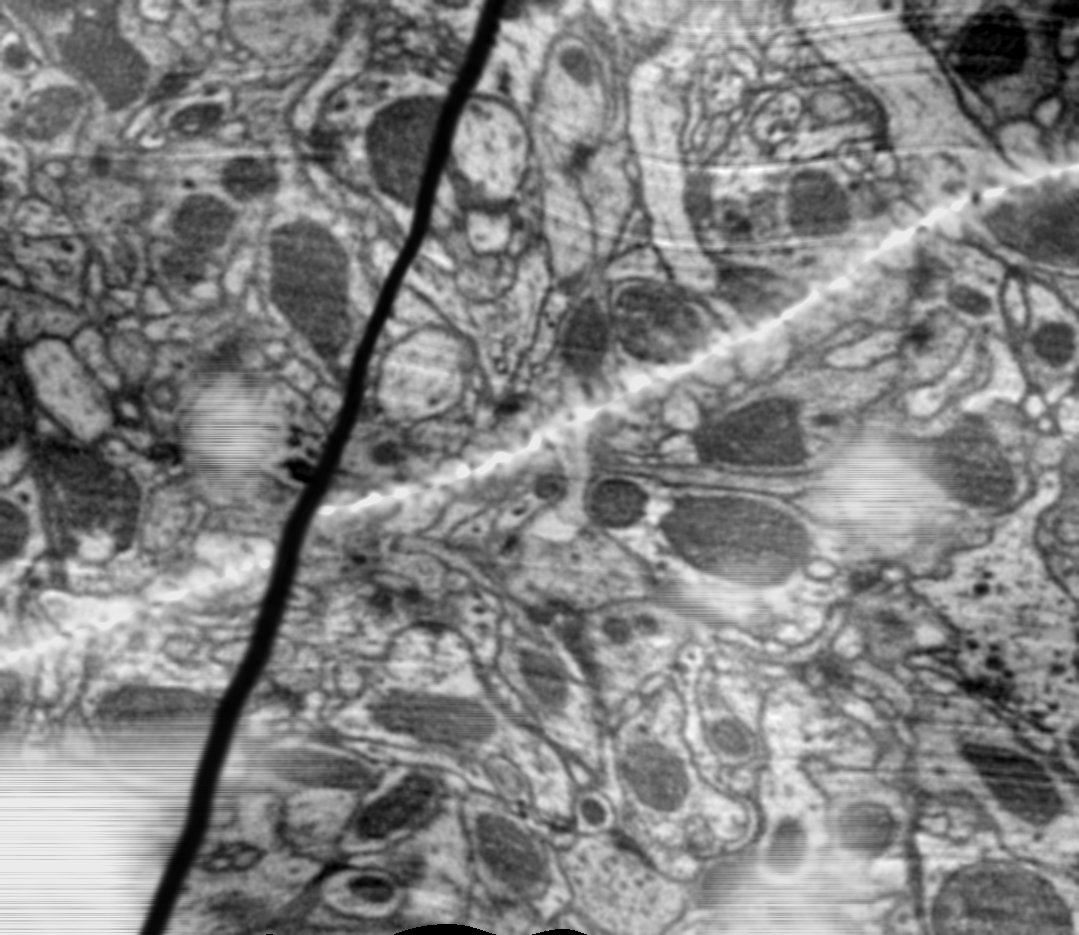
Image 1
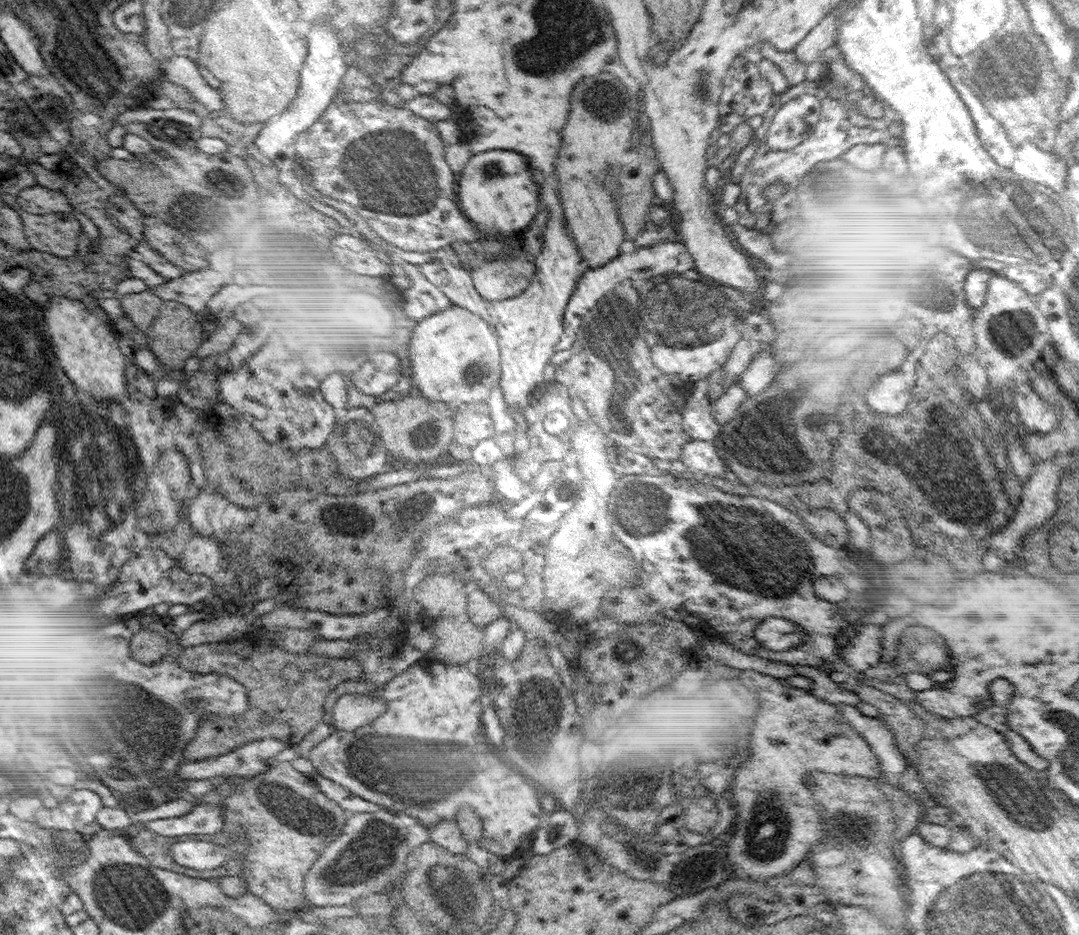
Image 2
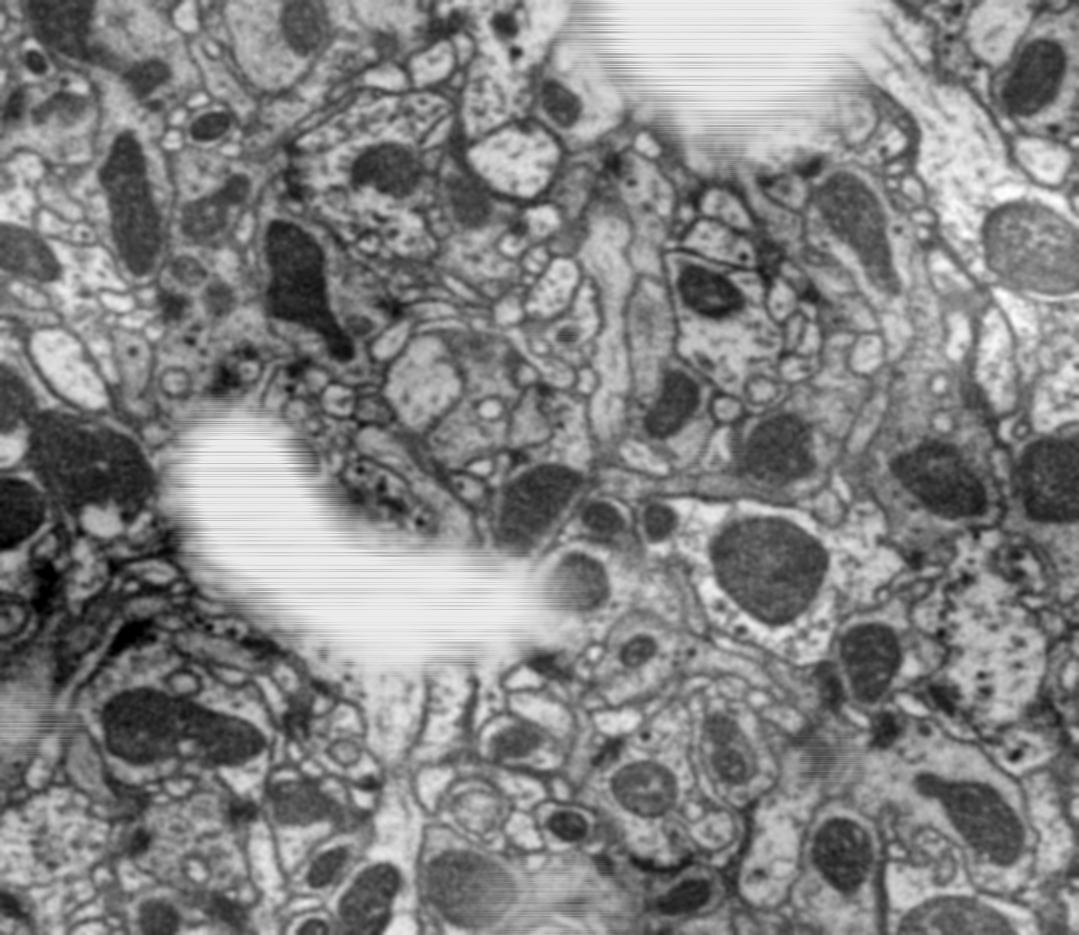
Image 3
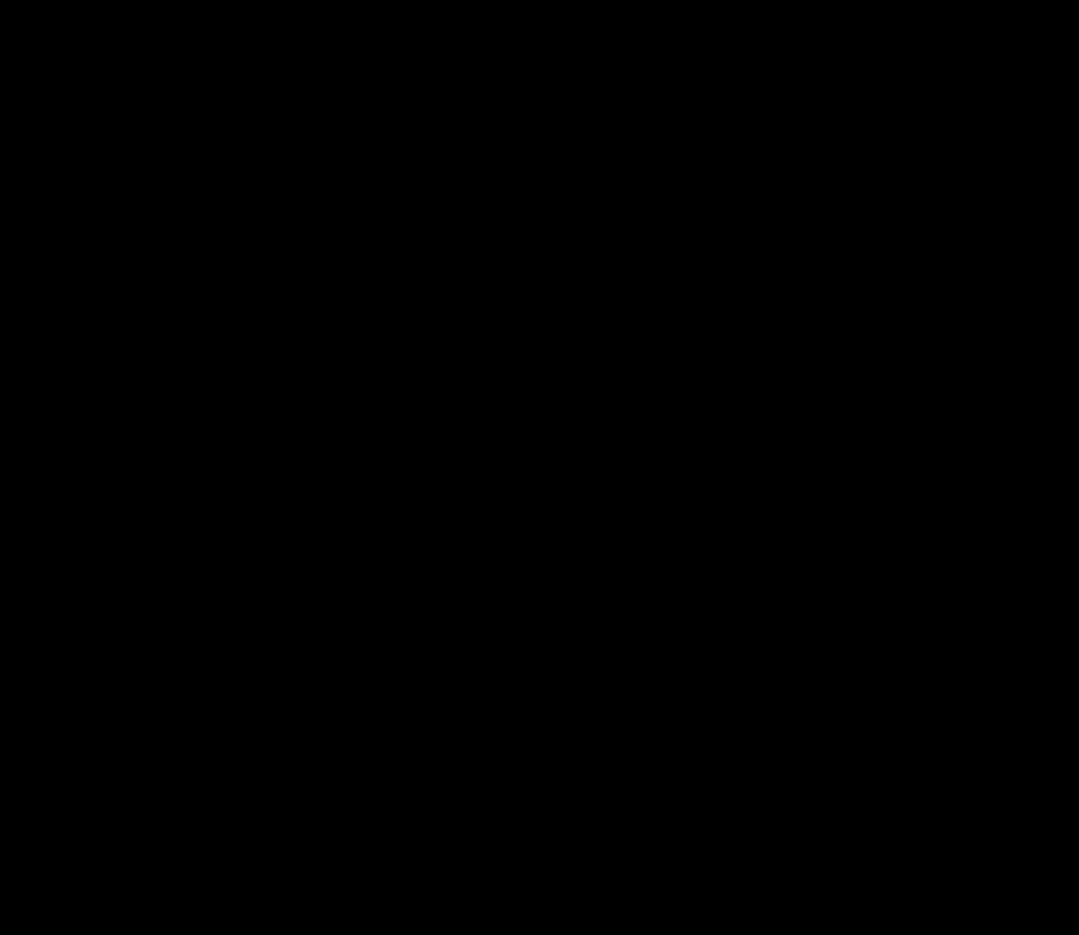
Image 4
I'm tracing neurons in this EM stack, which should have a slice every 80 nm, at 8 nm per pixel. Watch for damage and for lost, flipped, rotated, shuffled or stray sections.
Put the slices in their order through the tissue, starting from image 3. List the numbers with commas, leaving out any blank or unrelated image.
3, 1, 2

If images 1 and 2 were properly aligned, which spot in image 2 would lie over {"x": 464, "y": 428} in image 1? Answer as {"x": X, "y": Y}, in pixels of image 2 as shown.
{"x": 494, "y": 414}

